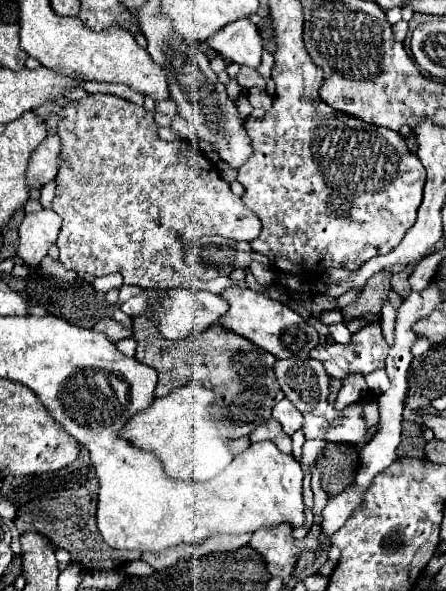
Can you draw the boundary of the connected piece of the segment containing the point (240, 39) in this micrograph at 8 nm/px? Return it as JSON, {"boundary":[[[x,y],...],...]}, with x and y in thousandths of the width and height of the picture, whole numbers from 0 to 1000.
{"boundary":[[[531,32],[522,39],[509,39],[460,73],[509,103],[554,110],[567,117],[576,117],[576,110],[585,107],[590,66],[558,32]]]}

